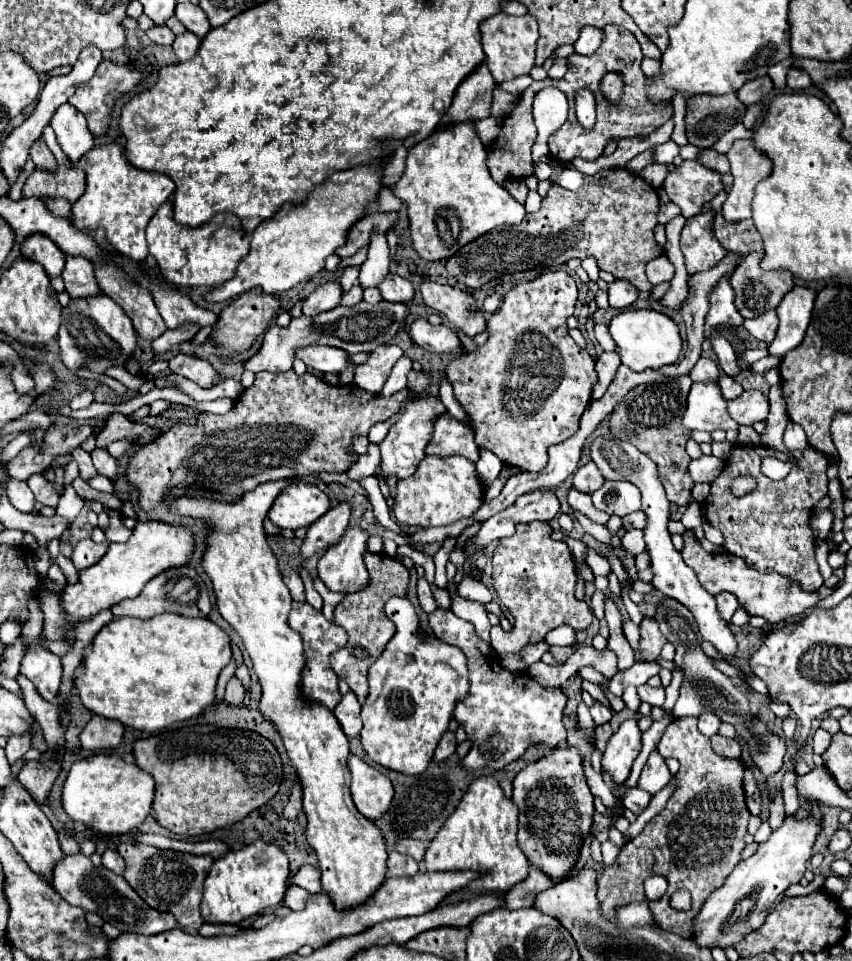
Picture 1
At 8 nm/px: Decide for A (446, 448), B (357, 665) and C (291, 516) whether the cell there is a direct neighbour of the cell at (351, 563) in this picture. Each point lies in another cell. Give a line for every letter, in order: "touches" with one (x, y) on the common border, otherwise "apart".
A: apart
B: touches (368, 576)
C: apart

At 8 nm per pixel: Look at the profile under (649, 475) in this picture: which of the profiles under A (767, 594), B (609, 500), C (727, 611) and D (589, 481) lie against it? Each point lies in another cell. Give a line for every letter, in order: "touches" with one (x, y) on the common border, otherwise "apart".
A: touches (695, 575)
B: touches (633, 484)
C: touches (718, 612)
D: touches (598, 469)

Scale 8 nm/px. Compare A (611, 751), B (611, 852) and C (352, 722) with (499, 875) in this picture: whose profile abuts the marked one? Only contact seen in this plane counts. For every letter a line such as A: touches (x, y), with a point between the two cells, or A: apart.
A: apart
B: apart
C: apart

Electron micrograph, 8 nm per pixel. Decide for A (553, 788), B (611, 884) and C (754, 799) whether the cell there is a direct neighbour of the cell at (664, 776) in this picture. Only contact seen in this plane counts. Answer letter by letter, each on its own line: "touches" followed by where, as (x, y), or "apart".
A: apart
B: touches (660, 754)
C: apart

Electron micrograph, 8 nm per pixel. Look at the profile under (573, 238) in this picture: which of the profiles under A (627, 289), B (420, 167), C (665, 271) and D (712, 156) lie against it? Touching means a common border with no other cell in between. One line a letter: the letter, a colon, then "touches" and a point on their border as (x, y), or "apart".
A: touches (629, 280)
B: touches (484, 234)
C: touches (645, 271)
D: apart

